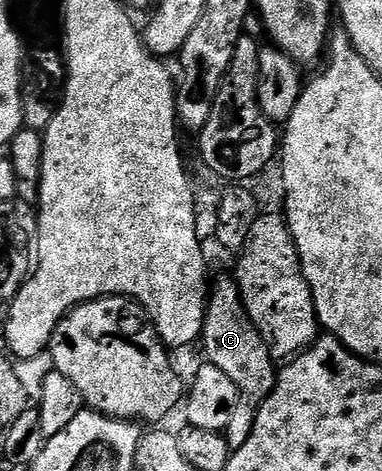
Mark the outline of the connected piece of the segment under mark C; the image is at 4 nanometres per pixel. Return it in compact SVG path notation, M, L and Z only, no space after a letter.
M233 277L222 278L215 286L213 283L208 294L206 319L200 342L201 345L206 345L209 363L220 368L222 372L228 372L228 376L232 376L232 380L238 386L238 407L232 416L232 424L228 424L224 432L231 451L238 450L240 444L244 444L244 440L248 440L252 432L258 407L272 392L276 377L276 358L261 331L254 326L254 321L242 302L237 281Z

